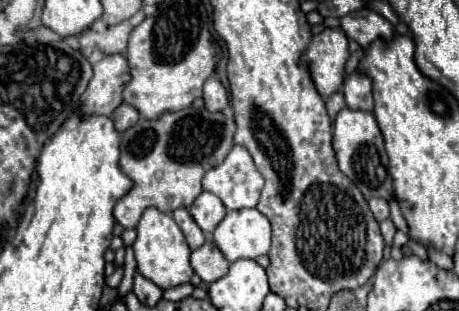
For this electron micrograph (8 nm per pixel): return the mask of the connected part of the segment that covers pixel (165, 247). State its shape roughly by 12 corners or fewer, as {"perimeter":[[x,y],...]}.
{"perimeter":[[148,208],[138,272],[162,290],[190,282],[190,248],[170,214]]}

